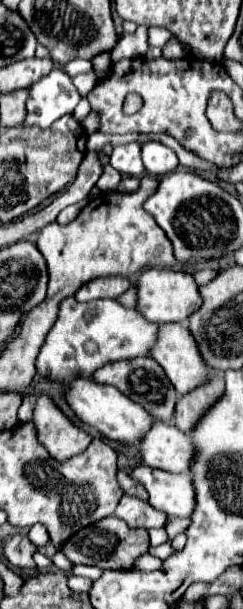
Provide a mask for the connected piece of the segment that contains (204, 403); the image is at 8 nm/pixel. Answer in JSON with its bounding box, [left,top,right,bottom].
[175,370,225,434]

